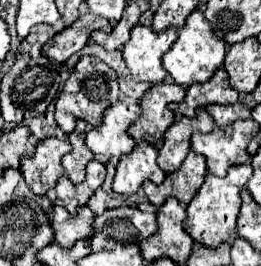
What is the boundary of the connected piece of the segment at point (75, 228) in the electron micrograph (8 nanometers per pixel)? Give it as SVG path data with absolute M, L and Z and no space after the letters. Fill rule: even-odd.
M53 207L53 217L51 217L51 227L55 233L55 243L61 247L73 247L75 241L87 239L91 235L91 223L93 223L93 213L89 207L77 209L77 215L69 215L63 207Z

